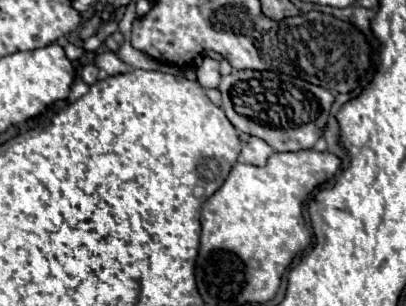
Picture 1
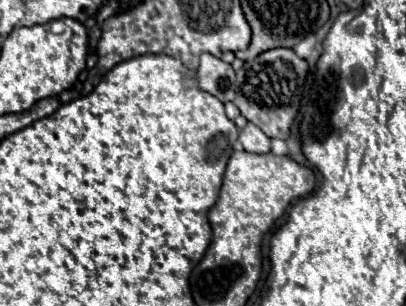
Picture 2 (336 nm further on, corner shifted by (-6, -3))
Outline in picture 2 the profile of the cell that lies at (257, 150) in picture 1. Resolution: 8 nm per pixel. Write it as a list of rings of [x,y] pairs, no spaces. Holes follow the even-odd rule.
[[[246,123],[246,127],[240,131],[238,141],[248,153],[268,153],[270,151],[270,139],[254,123]]]

